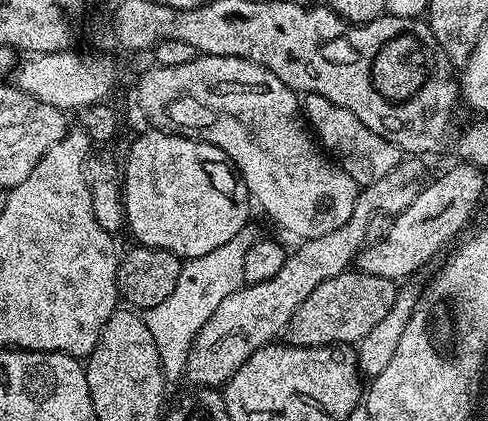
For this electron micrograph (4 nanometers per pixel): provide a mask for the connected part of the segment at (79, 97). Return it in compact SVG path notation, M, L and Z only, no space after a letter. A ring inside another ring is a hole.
M57 50L55 54L35 54L30 63L19 69L17 89L33 98L52 104L63 112L78 112L86 105L105 103L118 82L118 70L106 58L81 58L70 50Z

